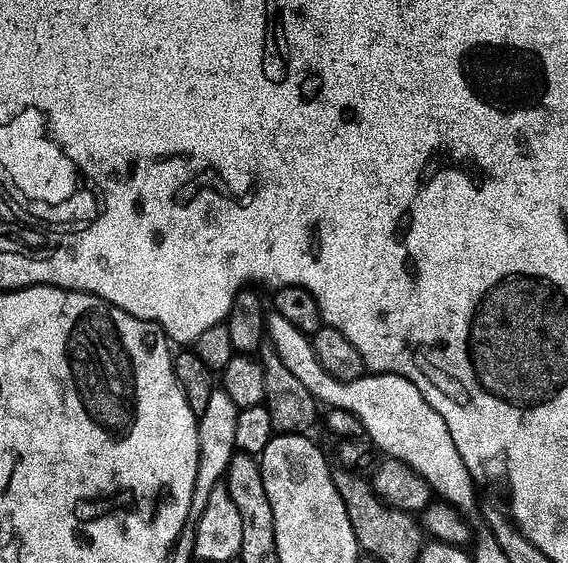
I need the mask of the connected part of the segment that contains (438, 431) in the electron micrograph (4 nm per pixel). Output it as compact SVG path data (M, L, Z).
M271 312L269 314L268 341L269 344L274 344L271 345L273 352L278 353L285 367L292 371L292 375L296 379L304 383L304 387L312 393L317 402L331 409L352 411L352 415L356 415L356 419L360 419L360 423L364 423L366 437L379 454L386 453L382 455L389 460L399 461L412 467L412 471L416 471L416 475L420 475L429 483L431 489L434 490L435 498L441 499L452 508L466 511L466 509L477 507L478 489L474 486L476 478L464 463L460 451L456 451L456 443L452 443L452 431L448 431L448 423L444 423L444 419L440 415L436 415L436 411L432 411L432 407L424 399L424 395L420 395L420 391L416 391L416 387L412 383L408 383L408 379L393 375L367 375L355 381L341 381L330 377L328 371L324 371L324 367L320 367L320 363L316 359L313 340L296 327L292 327L292 323L288 323L288 319L284 319L284 315L279 313Z

